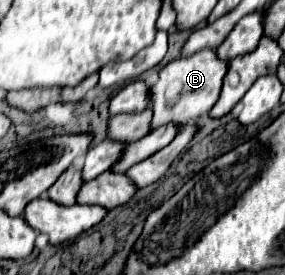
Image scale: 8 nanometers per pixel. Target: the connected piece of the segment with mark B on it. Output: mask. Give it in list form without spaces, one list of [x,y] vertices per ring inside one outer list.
[[[202,49],[190,57],[174,59],[168,65],[164,65],[158,73],[158,81],[150,87],[150,107],[152,107],[150,129],[158,129],[170,123],[184,127],[190,121],[198,119],[200,115],[208,113],[212,105],[218,101],[226,69],[228,63],[220,61],[214,49]]]

